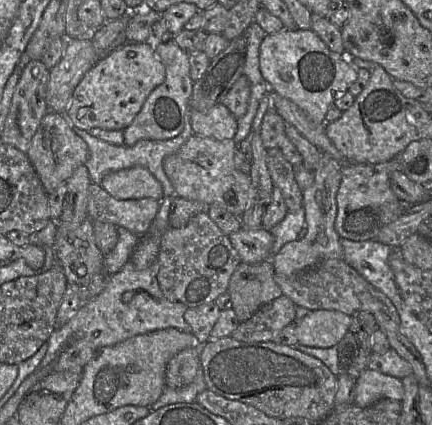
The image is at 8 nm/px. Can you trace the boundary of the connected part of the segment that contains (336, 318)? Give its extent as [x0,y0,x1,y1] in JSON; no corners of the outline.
[295,310,351,348]

